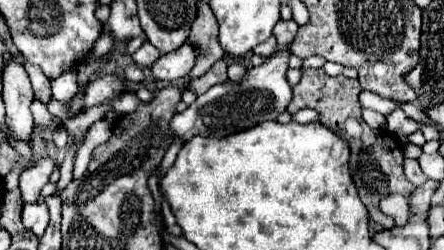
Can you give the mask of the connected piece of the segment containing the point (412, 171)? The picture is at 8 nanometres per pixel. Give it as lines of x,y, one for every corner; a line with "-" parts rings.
405,159
405,165
403,167
405,167
407,179
413,181
413,183
421,183
421,177
425,177
423,171
419,169
419,165
417,165
417,159

